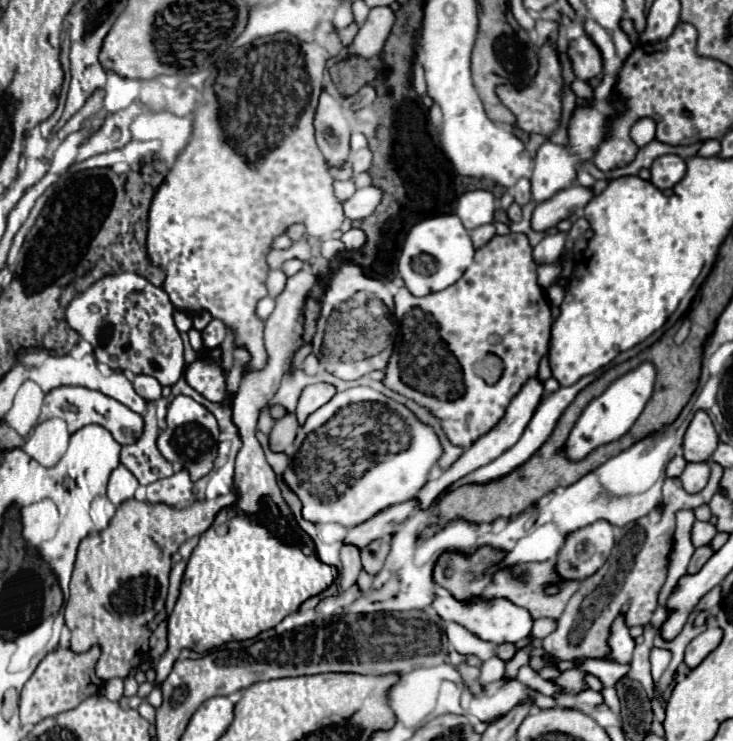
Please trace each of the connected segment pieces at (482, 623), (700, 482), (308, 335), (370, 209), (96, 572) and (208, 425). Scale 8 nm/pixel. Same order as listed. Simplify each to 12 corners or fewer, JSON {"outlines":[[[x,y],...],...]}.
{"outlines":[[[437,590],[433,608],[477,638],[527,638],[533,620],[507,598],[457,600]],[[689,462],[681,474],[683,488],[697,494],[709,480],[705,462]],[[305,302],[303,344],[313,338],[321,302]],[[377,186],[361,188],[343,204],[349,220],[363,220],[383,198]],[[233,492],[185,508],[129,498],[80,542],[65,624],[127,678],[164,610],[173,554]],[[193,398],[169,404],[157,448],[191,480],[213,470],[219,426]]]}

